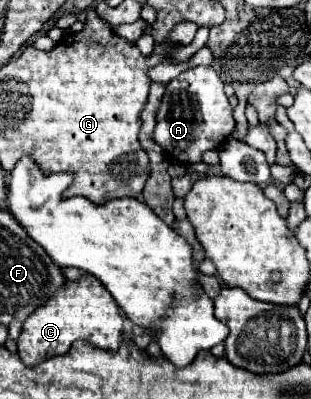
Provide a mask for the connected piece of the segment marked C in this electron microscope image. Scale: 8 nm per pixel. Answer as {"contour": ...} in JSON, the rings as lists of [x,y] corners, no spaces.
{"contour":[[[92,275],[80,281],[68,281],[66,289],[62,289],[62,293],[58,293],[50,305],[42,305],[42,309],[38,309],[38,313],[34,313],[34,317],[22,325],[22,333],[18,337],[18,355],[24,365],[36,367],[54,355],[64,355],[76,339],[86,339],[90,345],[108,351],[116,351],[122,343],[120,309],[108,289]]]}

